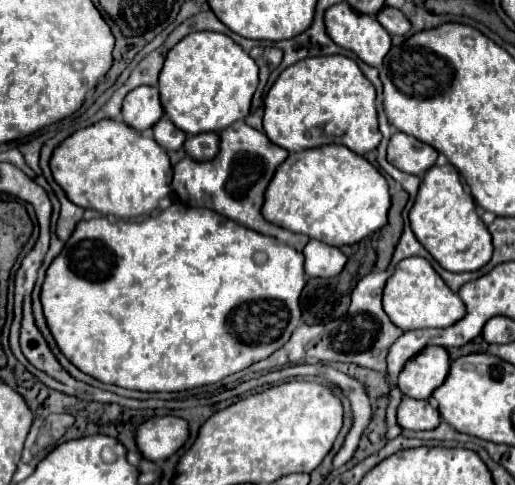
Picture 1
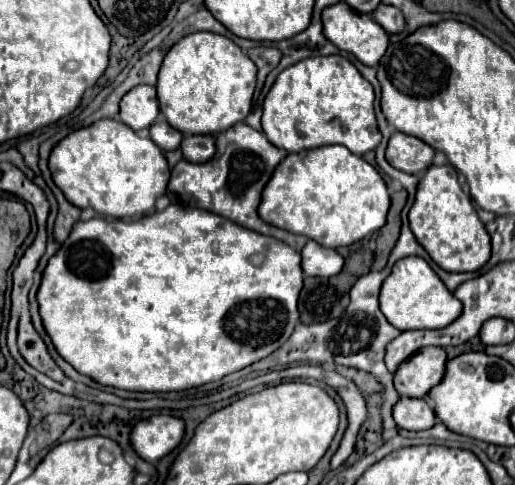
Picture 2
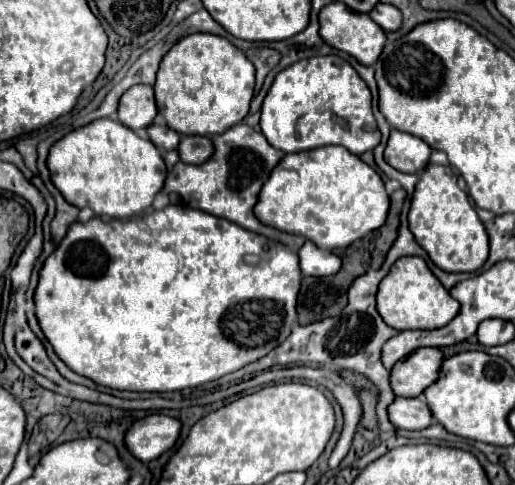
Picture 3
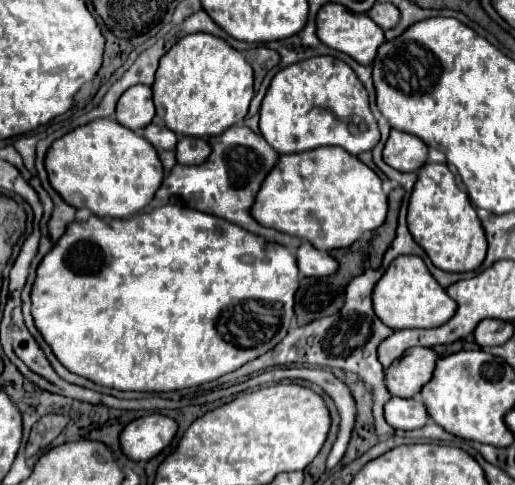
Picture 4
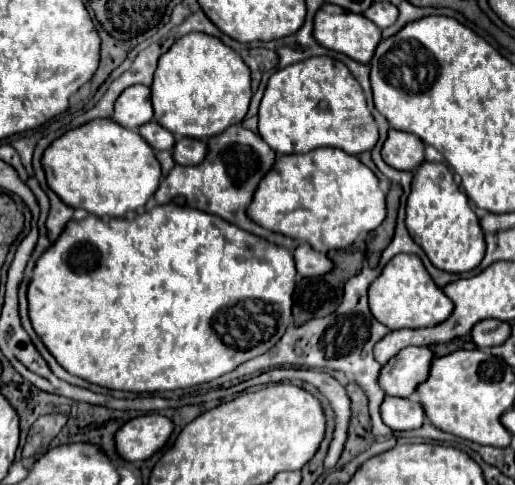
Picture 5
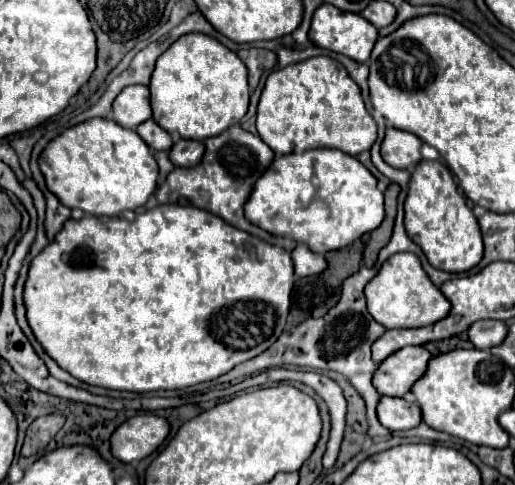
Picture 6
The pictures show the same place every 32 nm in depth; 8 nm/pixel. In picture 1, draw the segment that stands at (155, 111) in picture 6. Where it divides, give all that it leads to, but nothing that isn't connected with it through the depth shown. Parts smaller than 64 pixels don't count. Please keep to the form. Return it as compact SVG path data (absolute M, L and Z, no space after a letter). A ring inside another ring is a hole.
M192 32L180 40L166 56L158 90L164 116L186 134L204 134L204 132L222 132L238 120L244 120L250 112L250 102L258 86L258 66L256 62L228 36L218 32Z

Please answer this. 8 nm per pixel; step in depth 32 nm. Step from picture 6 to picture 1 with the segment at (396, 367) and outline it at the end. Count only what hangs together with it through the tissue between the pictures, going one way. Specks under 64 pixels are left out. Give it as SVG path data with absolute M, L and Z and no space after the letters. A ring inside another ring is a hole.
M440 346L424 348L416 358L412 358L400 372L396 386L404 396L410 398L430 398L432 390L438 388L448 374L448 352Z

